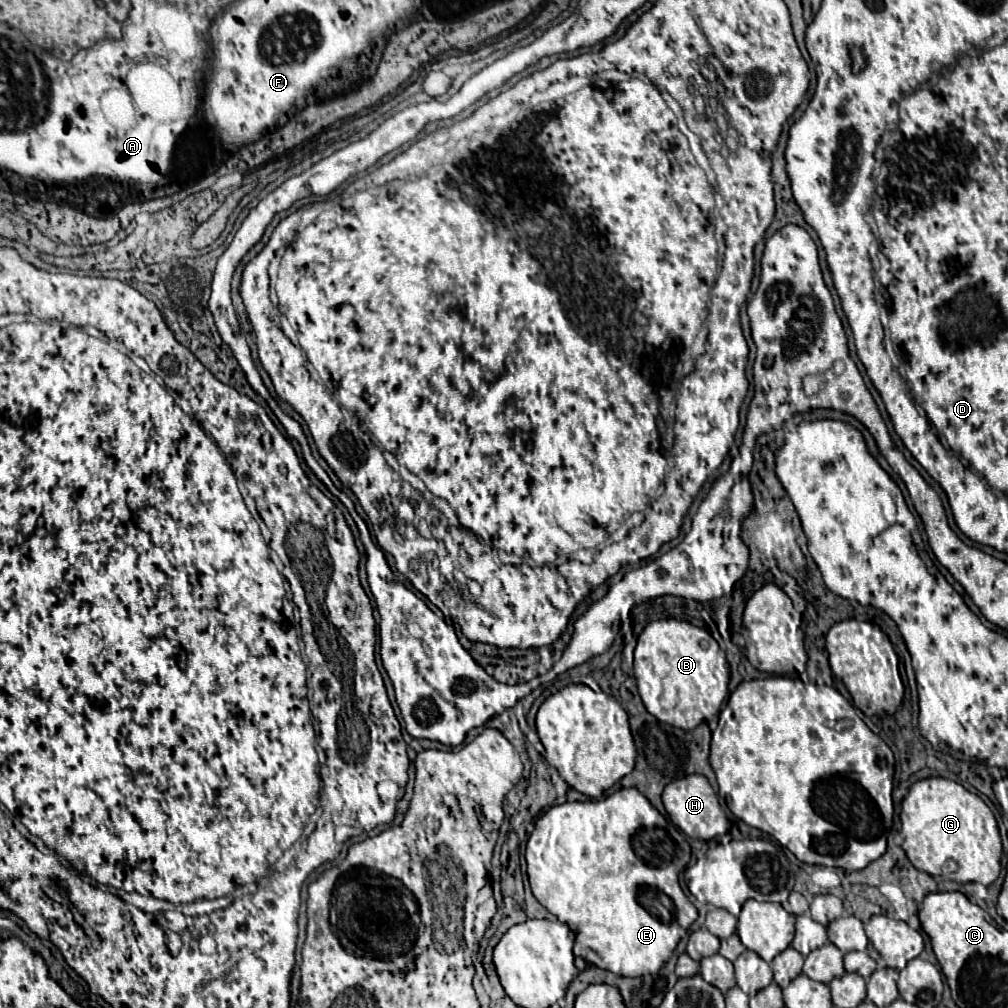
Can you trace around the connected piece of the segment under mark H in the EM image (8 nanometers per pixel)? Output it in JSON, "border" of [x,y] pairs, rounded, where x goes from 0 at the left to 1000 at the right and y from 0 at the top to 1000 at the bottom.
{"border":[[[682,769],[678,773],[666,775],[660,783],[658,783],[658,799],[660,805],[664,809],[664,813],[684,830],[688,832],[697,832],[703,834],[711,828],[719,828],[723,822],[723,813],[719,809],[719,805],[713,799],[711,787],[707,785],[707,781],[703,779],[703,775],[697,769]]]}

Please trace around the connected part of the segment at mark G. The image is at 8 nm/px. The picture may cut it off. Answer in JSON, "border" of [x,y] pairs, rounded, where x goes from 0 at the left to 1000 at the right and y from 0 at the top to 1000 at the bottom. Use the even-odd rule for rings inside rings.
{"border":[[[922,771],[904,779],[894,801],[894,840],[908,862],[922,868],[938,868],[949,876],[969,874],[983,878],[991,870],[993,830],[989,824],[989,814],[973,791],[947,775]],[[939,852],[945,852],[951,862],[939,866],[936,862]]]}

